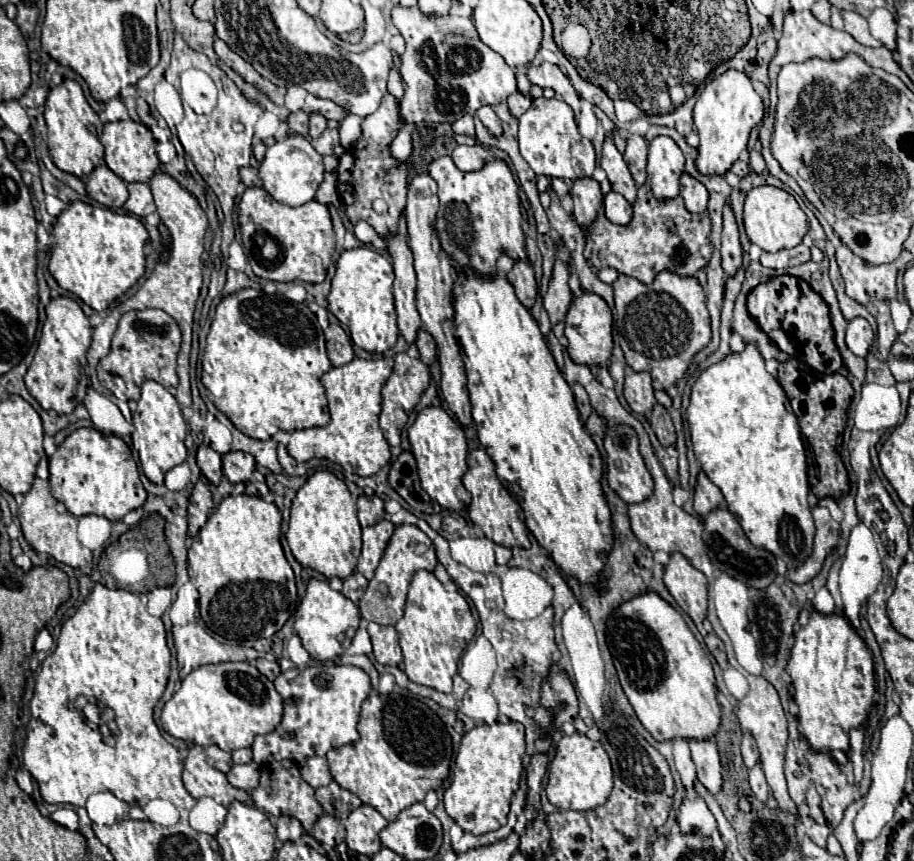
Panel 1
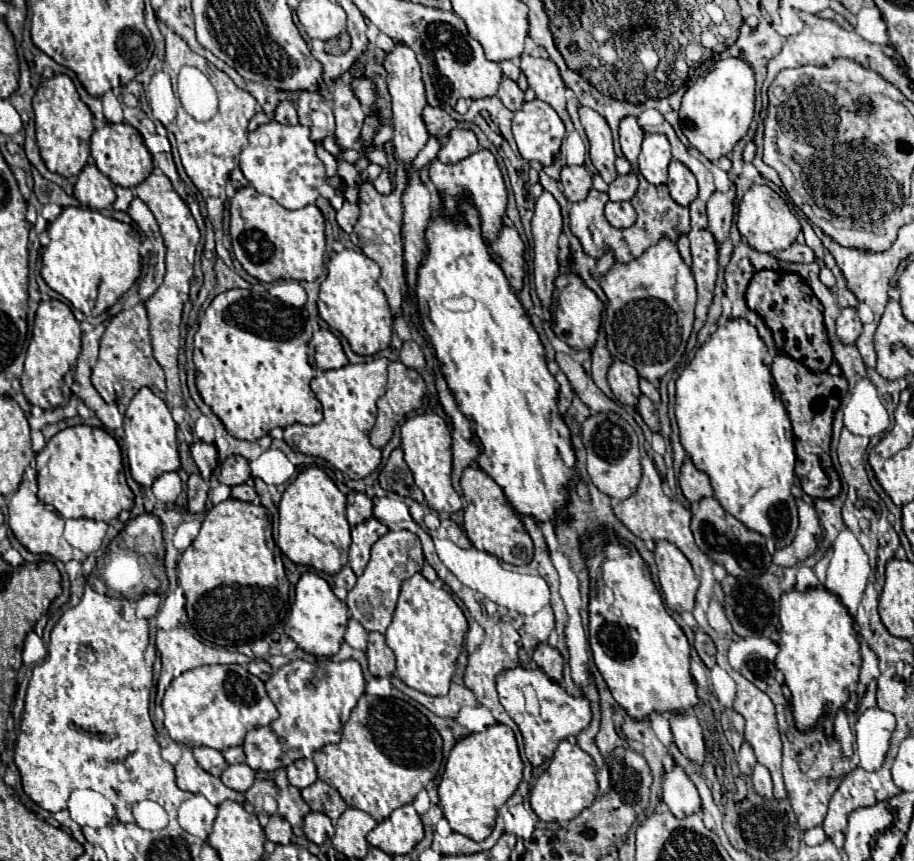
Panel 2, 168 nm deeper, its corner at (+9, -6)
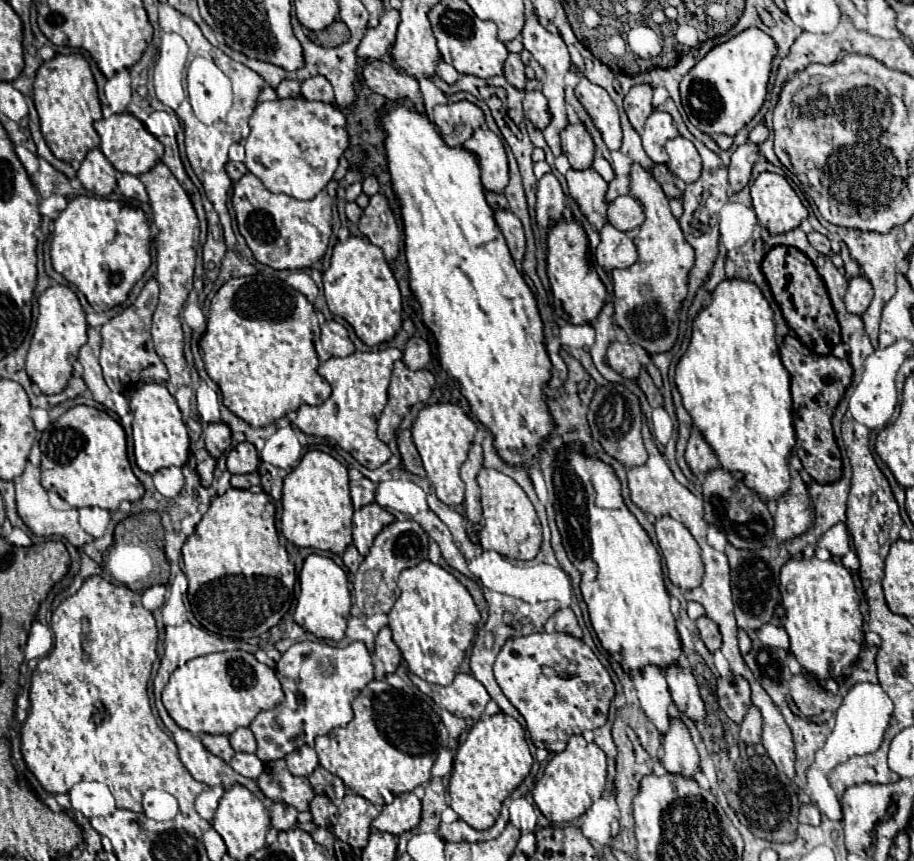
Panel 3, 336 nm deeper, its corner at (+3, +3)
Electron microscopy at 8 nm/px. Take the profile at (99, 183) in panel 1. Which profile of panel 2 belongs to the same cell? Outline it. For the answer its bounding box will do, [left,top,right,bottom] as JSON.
[74,163,116,209]

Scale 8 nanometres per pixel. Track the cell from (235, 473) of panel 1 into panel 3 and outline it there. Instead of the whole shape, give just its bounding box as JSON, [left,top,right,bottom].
[228,442,260,474]

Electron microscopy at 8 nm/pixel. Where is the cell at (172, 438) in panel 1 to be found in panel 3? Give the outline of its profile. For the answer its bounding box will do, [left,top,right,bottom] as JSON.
[130,382,190,474]

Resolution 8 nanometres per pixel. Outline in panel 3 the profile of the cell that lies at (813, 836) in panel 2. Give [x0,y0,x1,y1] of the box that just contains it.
[798,804,820,826]

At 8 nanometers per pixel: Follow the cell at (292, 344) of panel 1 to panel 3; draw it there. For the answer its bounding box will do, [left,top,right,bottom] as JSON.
[200,276,332,426]

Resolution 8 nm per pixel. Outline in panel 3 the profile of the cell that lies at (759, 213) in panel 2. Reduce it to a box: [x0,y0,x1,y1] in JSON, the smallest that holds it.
[750,172,808,234]

